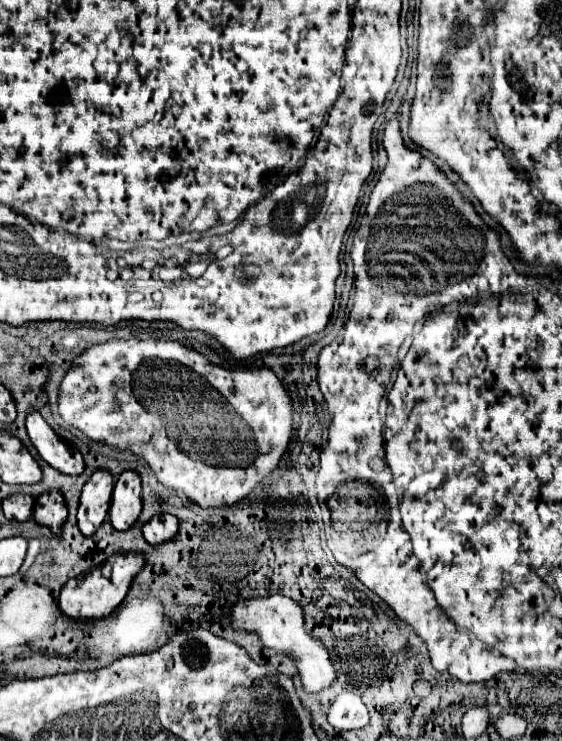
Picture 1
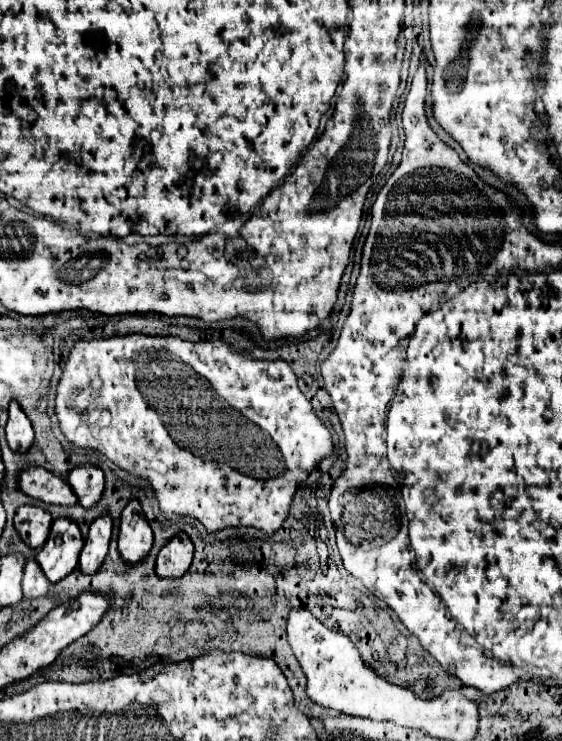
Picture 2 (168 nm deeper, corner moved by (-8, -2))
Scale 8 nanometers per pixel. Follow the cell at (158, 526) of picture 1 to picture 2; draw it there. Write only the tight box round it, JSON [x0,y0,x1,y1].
[155,532,193,578]

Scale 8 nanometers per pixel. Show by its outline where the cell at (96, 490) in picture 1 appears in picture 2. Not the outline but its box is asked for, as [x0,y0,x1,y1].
[79,512,113,572]

